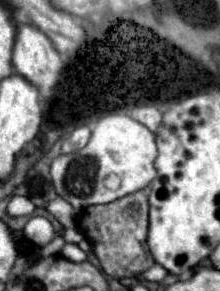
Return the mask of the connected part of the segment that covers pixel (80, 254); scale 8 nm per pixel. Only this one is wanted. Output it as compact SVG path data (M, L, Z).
M65 244L59 254L71 262L83 262L87 258L87 254L77 244Z

